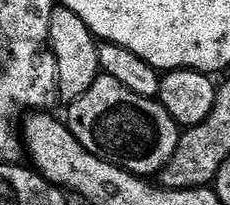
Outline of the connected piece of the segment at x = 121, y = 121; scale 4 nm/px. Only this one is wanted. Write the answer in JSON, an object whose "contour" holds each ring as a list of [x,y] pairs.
{"contour":[[[102,74],[84,92],[84,96],[69,103],[70,111],[64,114],[72,136],[96,156],[139,176],[154,176],[166,169],[180,137],[180,127],[172,120],[161,102],[153,98],[136,96],[128,92],[120,80]]]}

